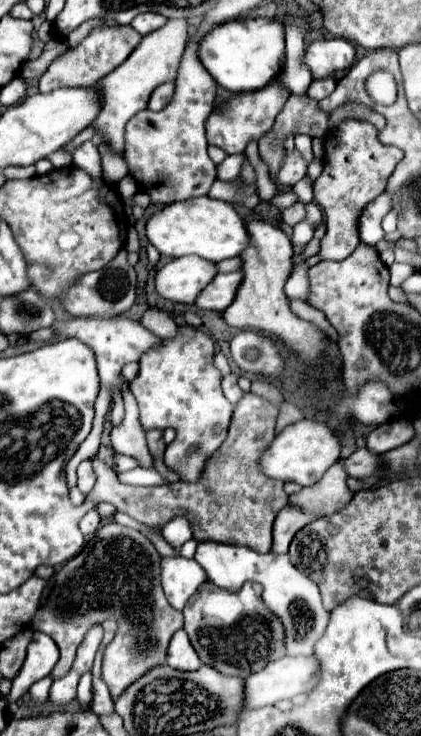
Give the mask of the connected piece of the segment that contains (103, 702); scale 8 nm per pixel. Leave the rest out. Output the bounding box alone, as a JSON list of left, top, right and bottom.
[92,652,114,716]

